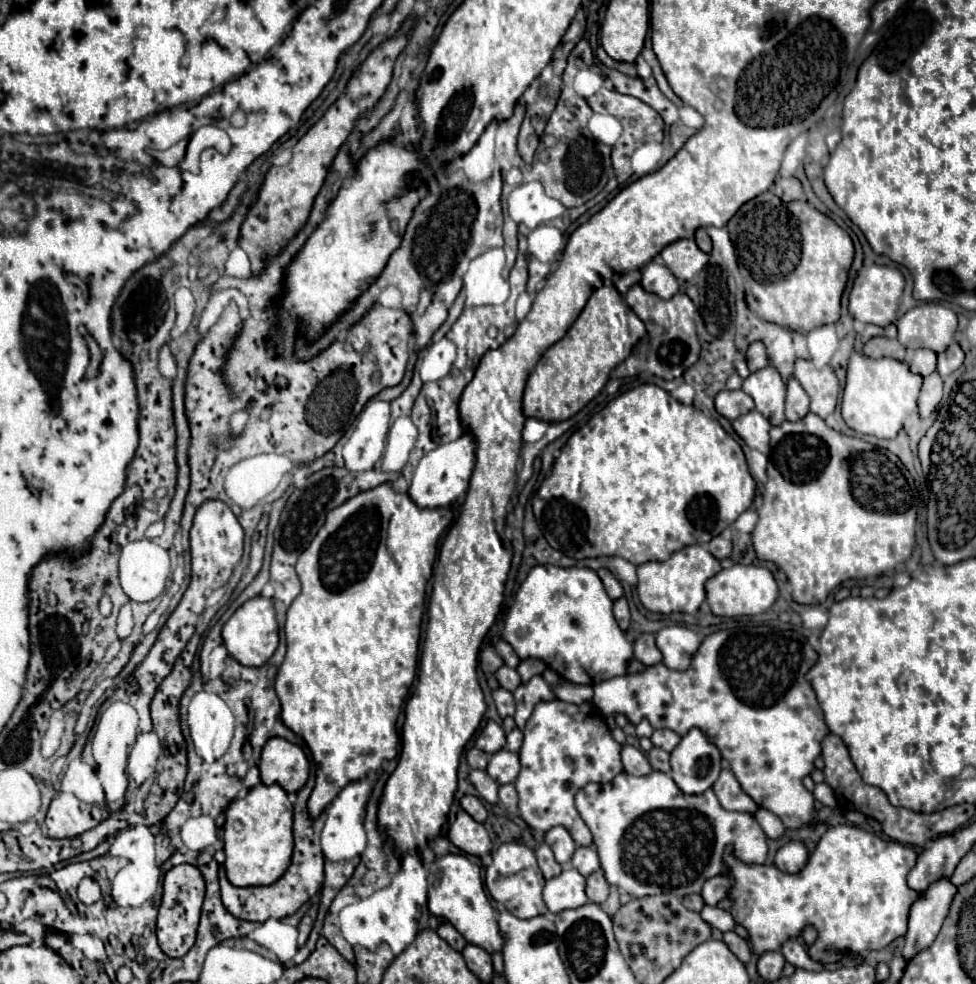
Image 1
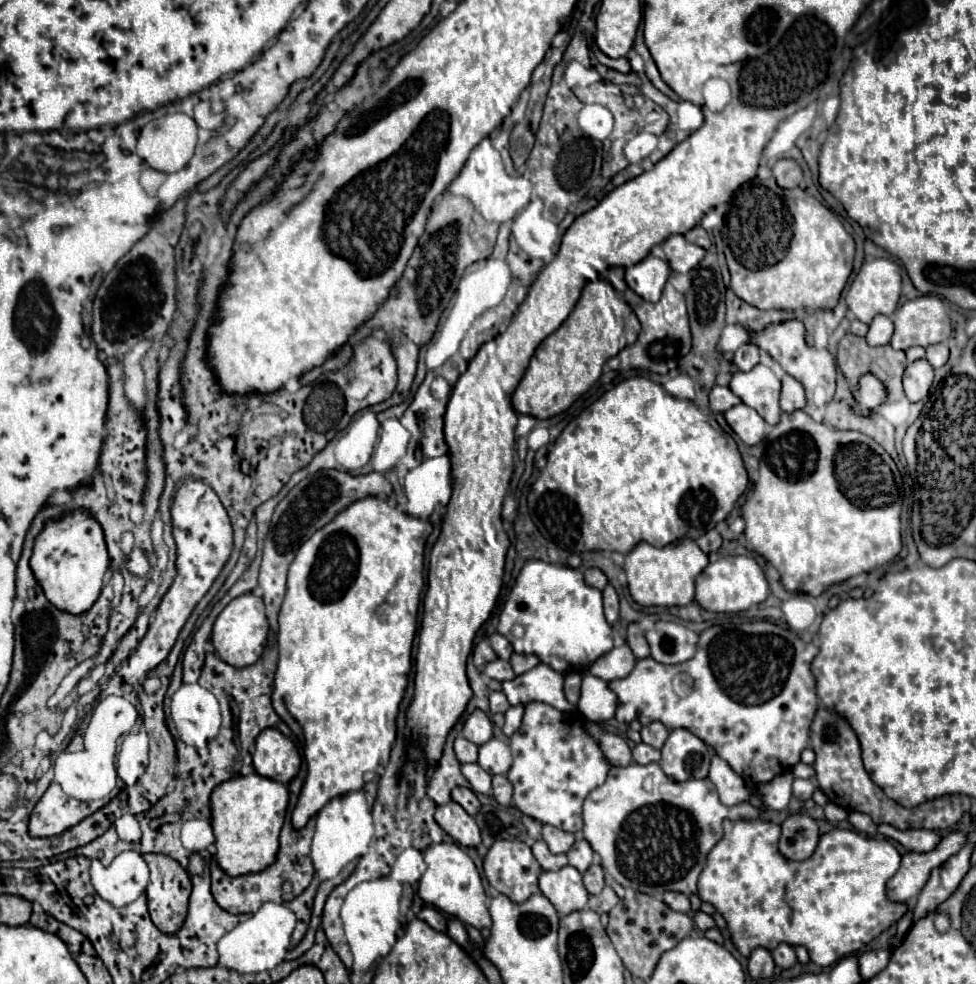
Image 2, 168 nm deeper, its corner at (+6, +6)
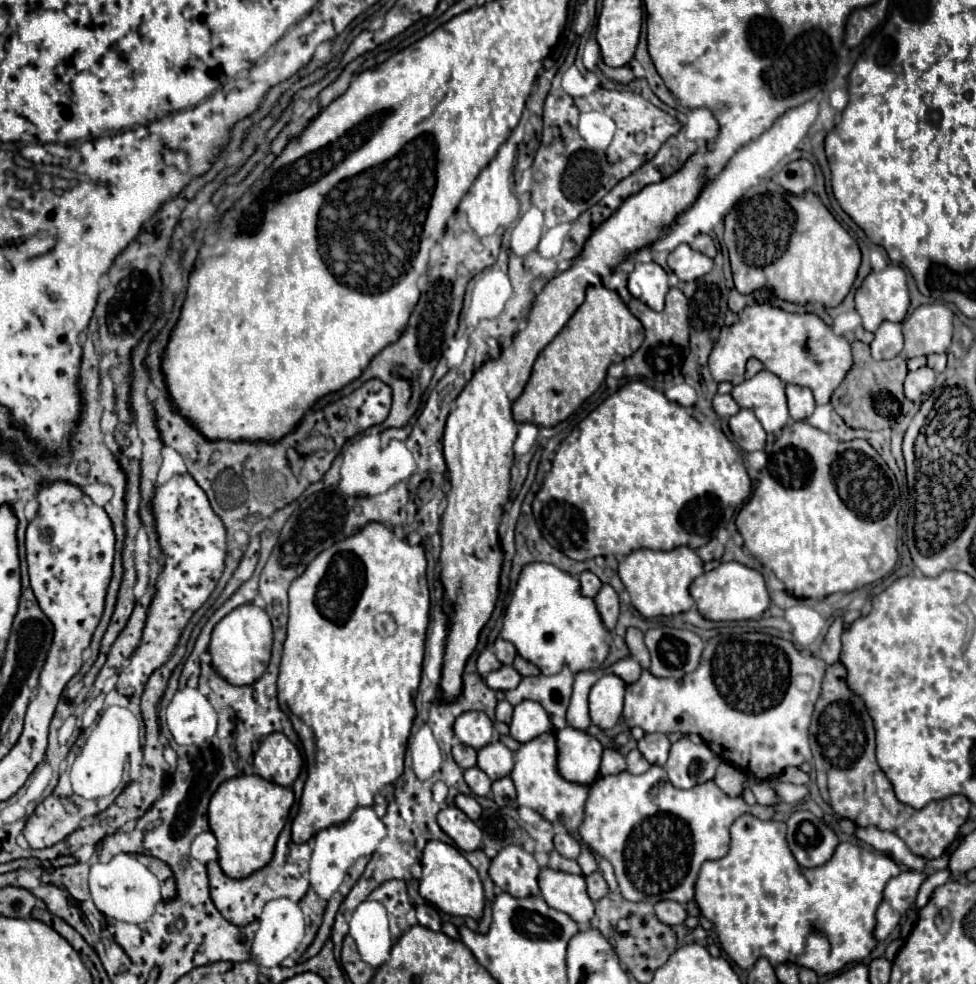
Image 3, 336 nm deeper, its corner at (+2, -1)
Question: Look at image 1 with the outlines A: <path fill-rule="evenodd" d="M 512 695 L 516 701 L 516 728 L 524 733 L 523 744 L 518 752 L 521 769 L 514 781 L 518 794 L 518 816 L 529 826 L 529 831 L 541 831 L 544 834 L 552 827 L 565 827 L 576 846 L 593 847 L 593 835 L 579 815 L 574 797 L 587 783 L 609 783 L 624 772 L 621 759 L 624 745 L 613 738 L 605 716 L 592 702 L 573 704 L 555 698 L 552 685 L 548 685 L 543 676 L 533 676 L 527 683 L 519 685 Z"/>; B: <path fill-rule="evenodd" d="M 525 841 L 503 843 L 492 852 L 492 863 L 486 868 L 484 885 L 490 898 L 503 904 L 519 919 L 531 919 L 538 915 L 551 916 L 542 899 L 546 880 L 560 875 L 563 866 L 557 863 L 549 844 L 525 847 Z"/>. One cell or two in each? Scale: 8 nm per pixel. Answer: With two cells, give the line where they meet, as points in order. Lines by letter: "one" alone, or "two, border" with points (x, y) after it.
A: two, border (555, 698), (541, 700), (533, 708), (523, 730)
B: two, border (534, 847), (535, 860), (545, 880)

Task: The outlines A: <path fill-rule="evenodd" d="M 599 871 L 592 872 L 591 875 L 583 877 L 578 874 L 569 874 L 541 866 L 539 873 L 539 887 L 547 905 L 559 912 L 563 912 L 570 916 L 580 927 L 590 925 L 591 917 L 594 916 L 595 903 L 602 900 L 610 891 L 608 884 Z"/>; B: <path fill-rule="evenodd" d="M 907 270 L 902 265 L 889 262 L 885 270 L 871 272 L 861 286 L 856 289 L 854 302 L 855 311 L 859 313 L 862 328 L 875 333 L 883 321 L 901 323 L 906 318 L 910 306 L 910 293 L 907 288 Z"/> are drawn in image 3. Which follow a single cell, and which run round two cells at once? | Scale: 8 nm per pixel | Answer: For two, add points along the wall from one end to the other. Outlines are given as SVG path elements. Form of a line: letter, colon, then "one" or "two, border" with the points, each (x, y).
A: two, border (584, 877), (586, 893), (594, 903)
B: one

